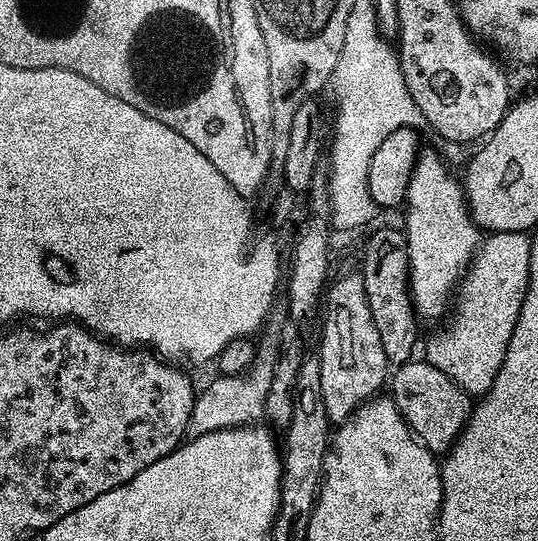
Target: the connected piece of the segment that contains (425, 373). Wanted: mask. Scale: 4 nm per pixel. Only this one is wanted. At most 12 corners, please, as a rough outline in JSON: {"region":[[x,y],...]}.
{"region":[[425,359],[397,366],[388,393],[435,455],[470,418],[471,394]]}

